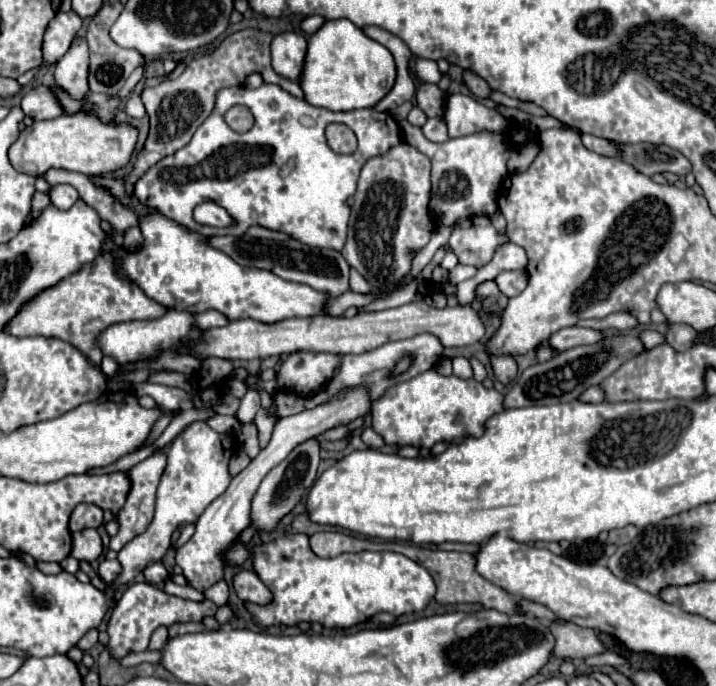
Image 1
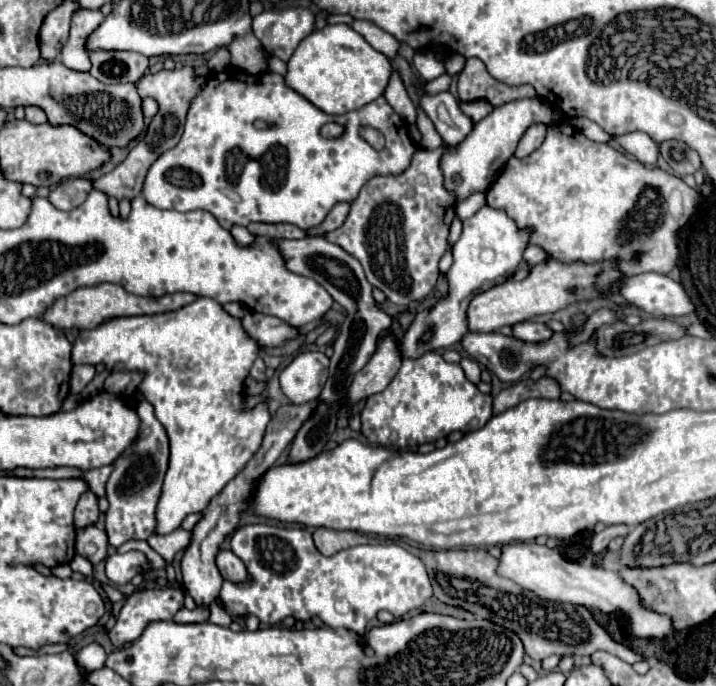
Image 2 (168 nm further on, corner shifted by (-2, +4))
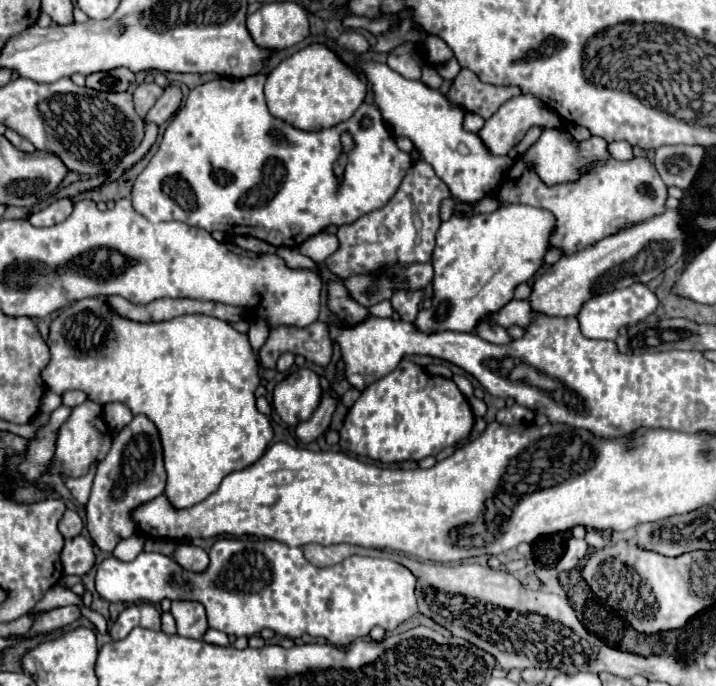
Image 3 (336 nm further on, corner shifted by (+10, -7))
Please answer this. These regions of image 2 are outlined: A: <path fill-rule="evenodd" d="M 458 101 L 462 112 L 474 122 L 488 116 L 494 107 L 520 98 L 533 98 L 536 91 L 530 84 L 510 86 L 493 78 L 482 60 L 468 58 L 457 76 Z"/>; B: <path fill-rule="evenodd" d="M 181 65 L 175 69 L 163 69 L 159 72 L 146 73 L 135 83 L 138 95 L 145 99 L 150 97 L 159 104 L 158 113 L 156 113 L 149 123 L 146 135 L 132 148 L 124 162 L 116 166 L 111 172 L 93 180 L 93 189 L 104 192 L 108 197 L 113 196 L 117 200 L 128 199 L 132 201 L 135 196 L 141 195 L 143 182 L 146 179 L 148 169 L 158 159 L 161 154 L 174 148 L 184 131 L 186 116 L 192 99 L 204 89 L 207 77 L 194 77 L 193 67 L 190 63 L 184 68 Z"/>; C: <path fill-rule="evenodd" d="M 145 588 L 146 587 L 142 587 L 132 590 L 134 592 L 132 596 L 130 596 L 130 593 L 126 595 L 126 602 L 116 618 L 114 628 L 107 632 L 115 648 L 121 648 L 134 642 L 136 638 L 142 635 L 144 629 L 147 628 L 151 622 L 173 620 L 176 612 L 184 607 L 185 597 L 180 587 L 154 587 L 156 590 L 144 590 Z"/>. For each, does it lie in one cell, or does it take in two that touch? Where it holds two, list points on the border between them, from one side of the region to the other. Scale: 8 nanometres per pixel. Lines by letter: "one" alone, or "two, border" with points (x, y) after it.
A: two, border (461, 103), (474, 99), (485, 99), (493, 107)
B: one
C: one

